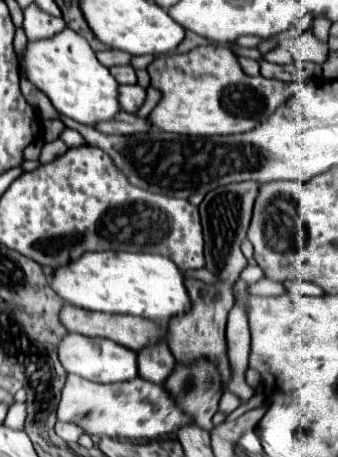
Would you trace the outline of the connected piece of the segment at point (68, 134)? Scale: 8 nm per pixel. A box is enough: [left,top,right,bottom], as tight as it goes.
[61,129,85,147]

